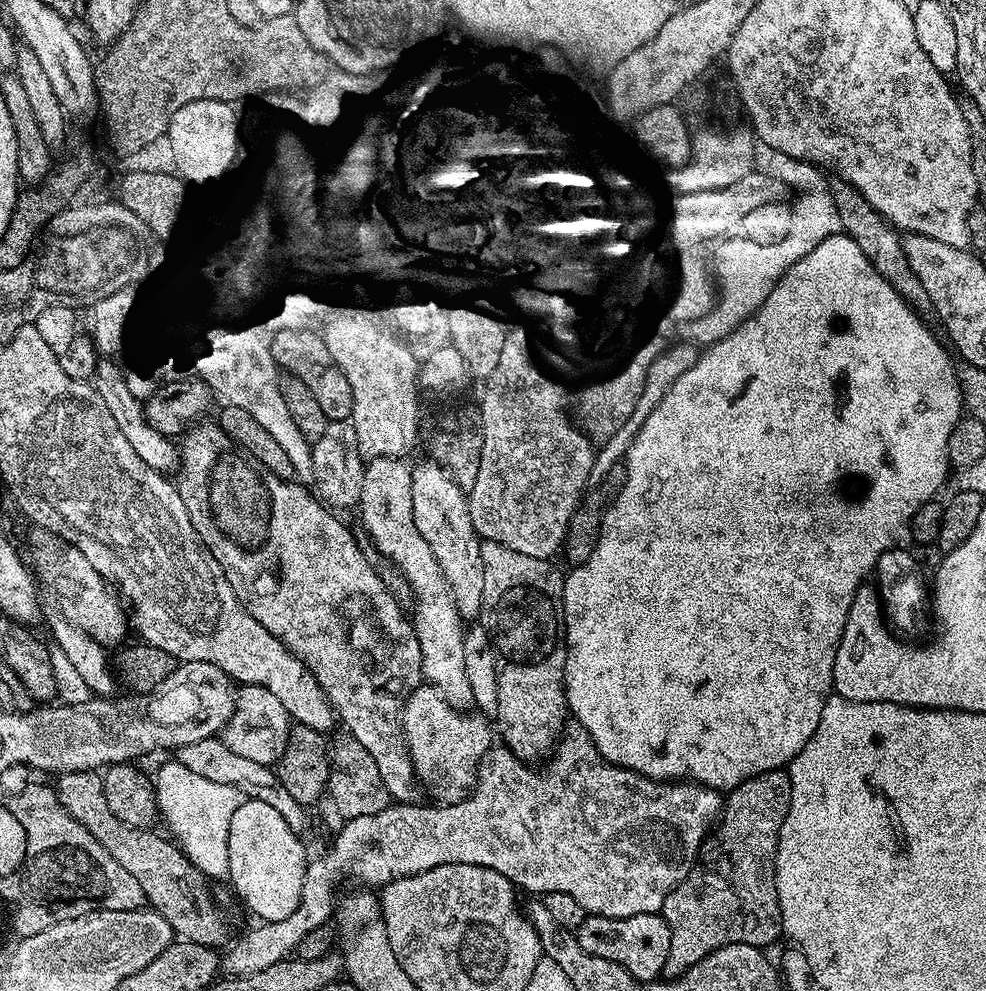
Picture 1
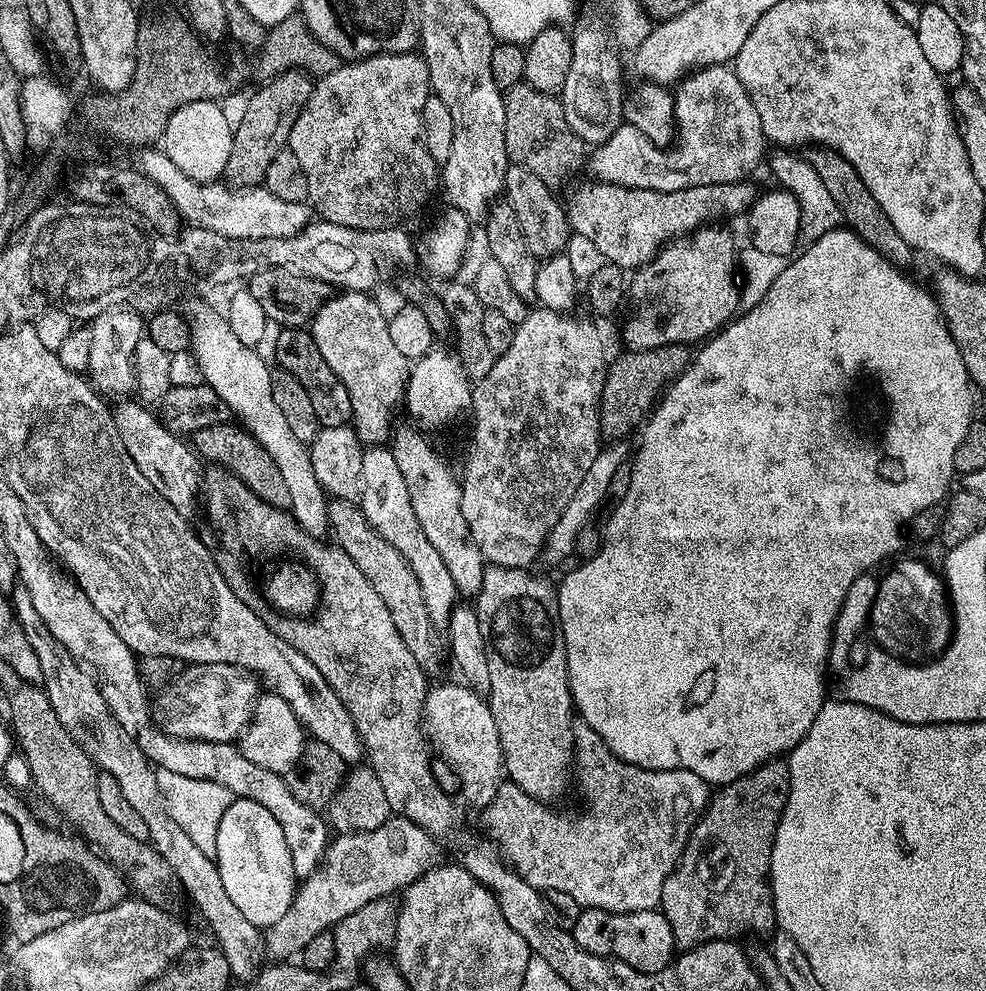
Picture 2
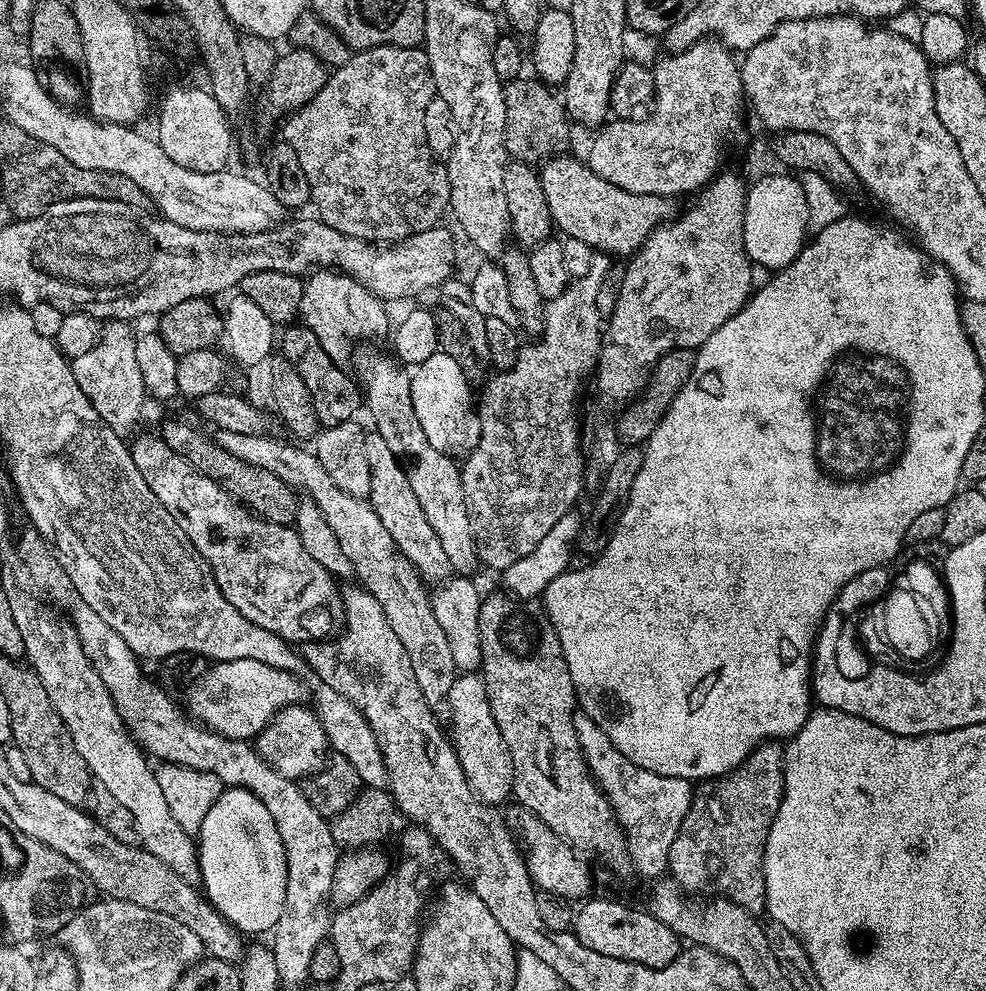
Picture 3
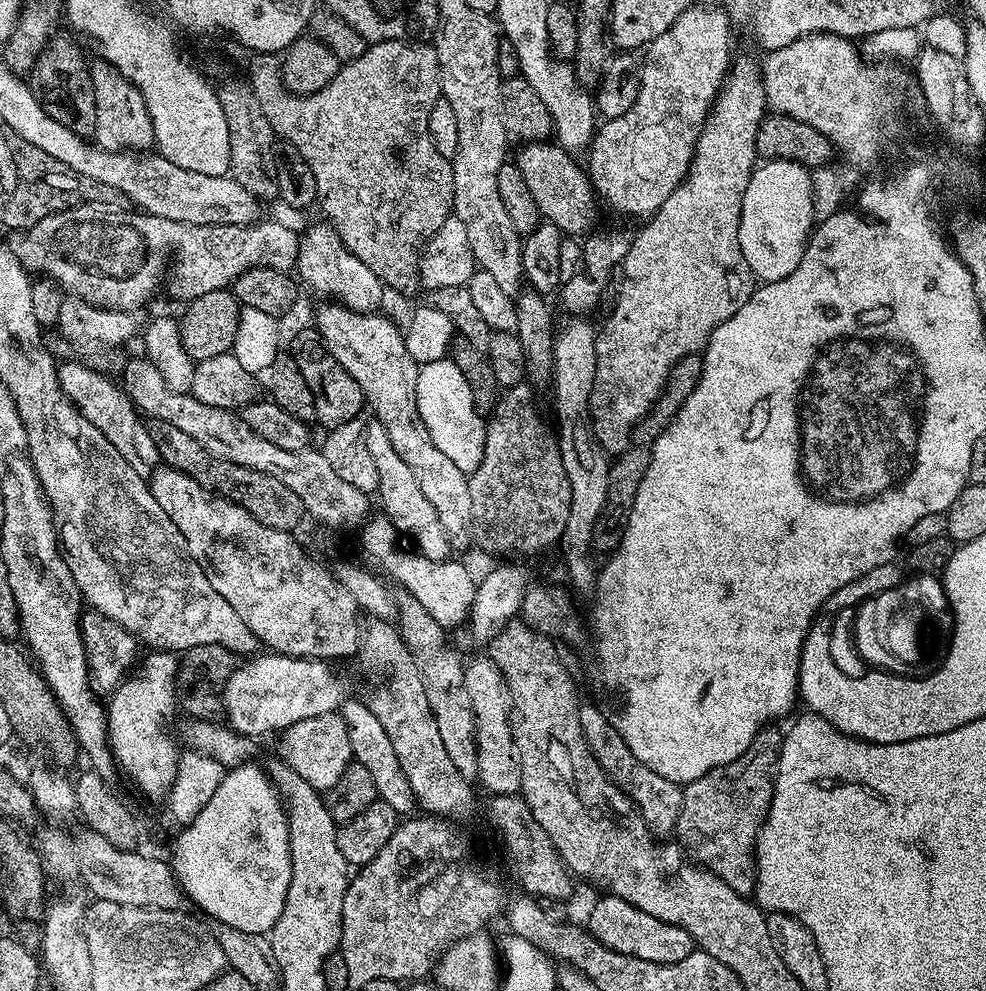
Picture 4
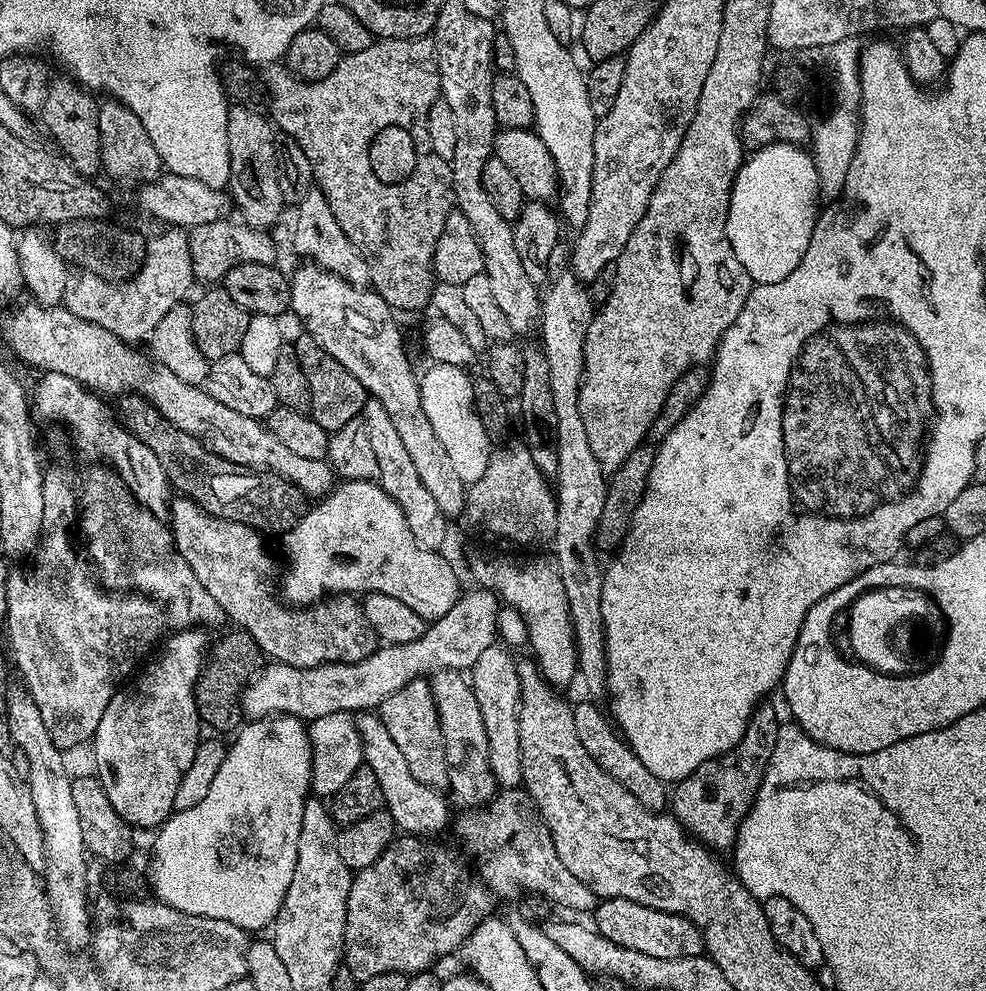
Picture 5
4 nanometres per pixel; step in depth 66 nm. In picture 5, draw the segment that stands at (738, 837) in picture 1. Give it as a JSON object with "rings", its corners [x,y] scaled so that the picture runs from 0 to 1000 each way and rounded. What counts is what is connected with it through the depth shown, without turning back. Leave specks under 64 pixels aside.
{"rings":[[[772,708],[763,717],[761,729],[757,733],[757,741],[740,756],[736,761],[720,765],[708,773],[697,785],[689,788],[685,792],[680,803],[680,815],[690,832],[697,836],[711,852],[717,852],[719,857],[731,858],[730,856],[741,857],[746,851],[746,844],[751,840],[751,831],[757,825],[757,821],[763,816],[763,810],[767,804],[767,799],[771,796],[771,790],[775,784],[775,779],[779,776],[781,761],[785,761],[785,753],[789,745],[792,724],[787,724],[787,718],[779,708]]]}

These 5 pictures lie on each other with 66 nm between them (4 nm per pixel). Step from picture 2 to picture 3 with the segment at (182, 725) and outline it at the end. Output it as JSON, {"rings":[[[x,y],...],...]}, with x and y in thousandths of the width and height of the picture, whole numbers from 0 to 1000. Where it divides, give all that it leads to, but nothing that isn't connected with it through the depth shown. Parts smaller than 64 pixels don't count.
{"rings":[[[258,664],[224,666],[208,673],[194,687],[195,699],[191,702],[189,718],[199,730],[215,739],[238,747],[255,748],[286,715],[309,705],[308,690],[304,685],[303,681],[282,676],[270,668],[258,668]]]}

